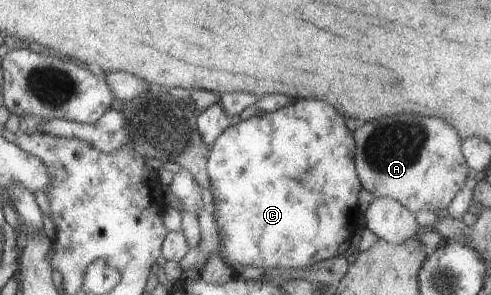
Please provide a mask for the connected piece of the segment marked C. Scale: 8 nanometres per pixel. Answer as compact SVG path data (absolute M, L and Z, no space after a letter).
M297 101L297 103L291 103L287 107L267 112L262 117L252 116L249 119L241 120L236 125L227 127L217 137L213 147L210 147L210 154L207 158L207 173L215 205L212 214L215 218L215 223L217 223L219 239L221 239L221 251L213 251L213 254L218 253L225 265L231 269L235 265L262 269L267 267L297 269L311 267L320 261L337 256L339 246L345 241L350 241L351 237L353 237L353 231L360 229L362 212L359 209L357 197L359 197L359 191L363 187L356 170L355 154L356 141L353 133L345 125L345 117L339 115L325 101Z

